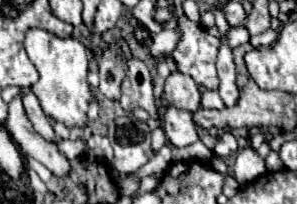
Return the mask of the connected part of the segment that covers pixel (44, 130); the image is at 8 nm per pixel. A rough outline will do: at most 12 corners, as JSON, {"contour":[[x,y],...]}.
{"contour":[[33,92],[23,96],[27,118],[37,134],[53,140],[51,120]]}

